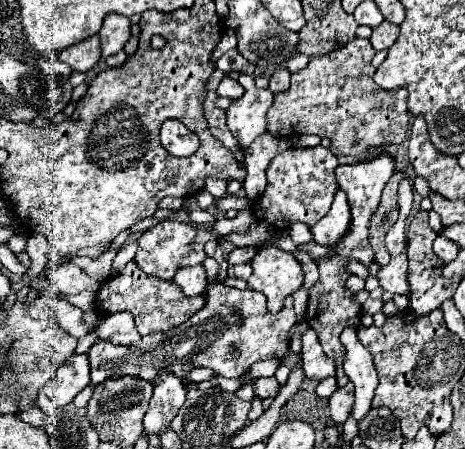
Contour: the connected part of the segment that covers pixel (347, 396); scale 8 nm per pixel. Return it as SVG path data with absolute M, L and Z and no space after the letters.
M348 383L346 387L340 387L330 397L330 415L338 425L344 425L344 421L350 417L354 405L354 385Z

